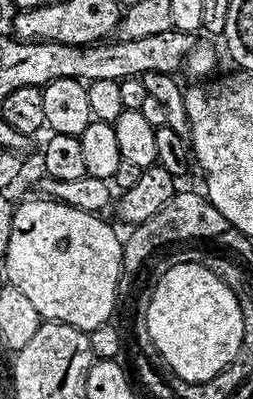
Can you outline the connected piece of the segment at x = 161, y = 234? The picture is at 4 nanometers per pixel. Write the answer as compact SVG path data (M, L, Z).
M175 192L171 201L163 209L156 211L152 219L129 230L130 234L122 241L122 271L127 278L136 276L141 271L146 256L156 252L161 245L170 245L173 241L213 242L228 228L224 215L220 215L220 211L211 203L209 197L198 193Z

